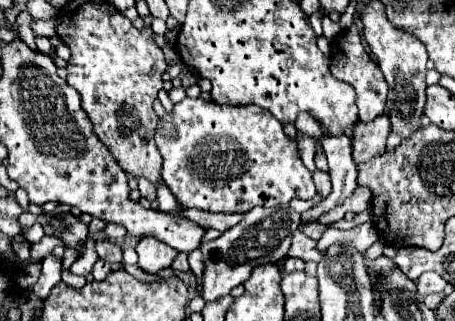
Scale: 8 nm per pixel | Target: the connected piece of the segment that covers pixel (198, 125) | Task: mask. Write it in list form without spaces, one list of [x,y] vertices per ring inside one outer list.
[[[185,98],[159,118],[155,142],[163,156],[163,180],[181,206],[243,214],[255,206],[287,206],[293,198],[309,200],[315,196],[311,174],[299,158],[297,146],[285,134],[283,124],[259,106],[221,106],[203,98]]]

